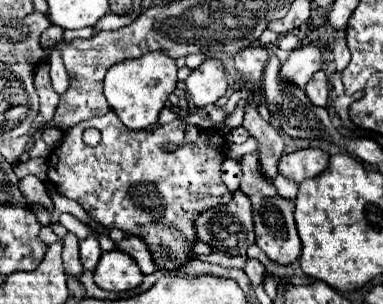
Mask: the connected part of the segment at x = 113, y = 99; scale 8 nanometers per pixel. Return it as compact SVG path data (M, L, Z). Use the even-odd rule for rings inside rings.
M161 52L145 54L141 60L127 60L115 64L105 76L105 98L119 120L129 130L147 130L159 122L159 112L163 110L167 98L177 88L177 64Z

